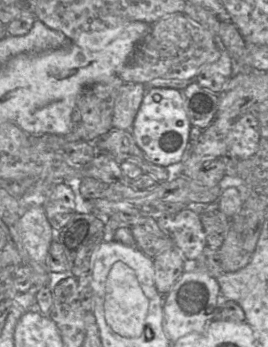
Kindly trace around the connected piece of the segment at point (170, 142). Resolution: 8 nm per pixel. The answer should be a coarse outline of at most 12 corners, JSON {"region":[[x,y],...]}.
{"region":[[147,89],[130,130],[174,172],[191,127],[182,91]]}

